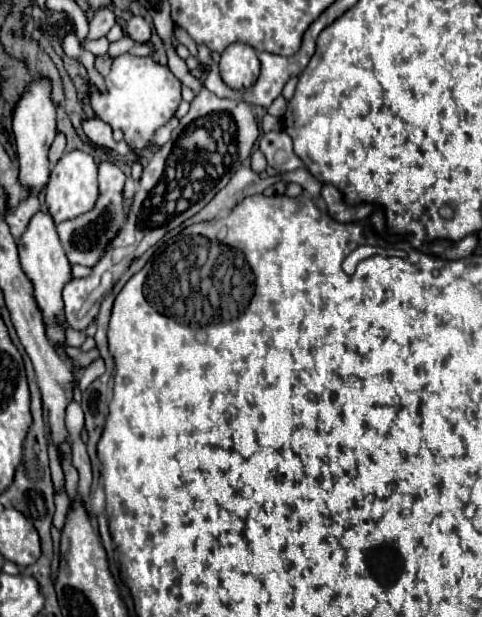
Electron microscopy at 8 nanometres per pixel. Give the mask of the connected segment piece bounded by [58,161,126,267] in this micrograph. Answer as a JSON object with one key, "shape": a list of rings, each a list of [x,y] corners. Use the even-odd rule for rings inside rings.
{"shape":[[[102,161],[98,165],[98,181],[100,181],[100,197],[96,201],[96,207],[90,213],[84,213],[72,221],[64,221],[58,225],[58,235],[70,263],[92,267],[100,259],[100,253],[104,253],[104,245],[108,245],[108,241],[112,241],[112,237],[120,231],[120,225],[124,225],[126,213],[122,207],[122,189],[126,177],[122,169],[112,161]]]}

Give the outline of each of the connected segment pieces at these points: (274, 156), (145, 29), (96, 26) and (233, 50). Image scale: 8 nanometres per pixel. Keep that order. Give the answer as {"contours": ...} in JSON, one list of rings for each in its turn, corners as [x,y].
{"contours":[[[[270,131],[260,137],[260,151],[276,171],[294,171],[304,163],[292,151],[292,139],[286,131]]],[[[132,17],[132,19],[128,19],[126,33],[128,33],[134,41],[138,41],[138,43],[150,41],[150,25],[148,25],[142,17]]],[[[100,7],[98,13],[94,15],[94,19],[90,21],[90,31],[88,31],[88,39],[98,39],[98,37],[104,37],[110,27],[116,23],[116,17],[114,17],[114,11],[108,9],[108,7]]],[[[246,43],[228,45],[218,63],[218,71],[222,81],[232,89],[244,89],[256,81],[260,75],[260,61],[256,49]]]]}

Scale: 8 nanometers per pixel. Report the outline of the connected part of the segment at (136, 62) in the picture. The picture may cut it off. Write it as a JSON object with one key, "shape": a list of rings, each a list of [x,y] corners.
{"shape":[[[130,53],[116,57],[104,81],[106,91],[94,91],[90,95],[92,111],[112,129],[122,129],[124,141],[136,153],[140,153],[150,143],[156,129],[160,129],[174,117],[174,111],[182,101],[180,81],[168,67],[152,61],[150,57],[136,57]]]}

